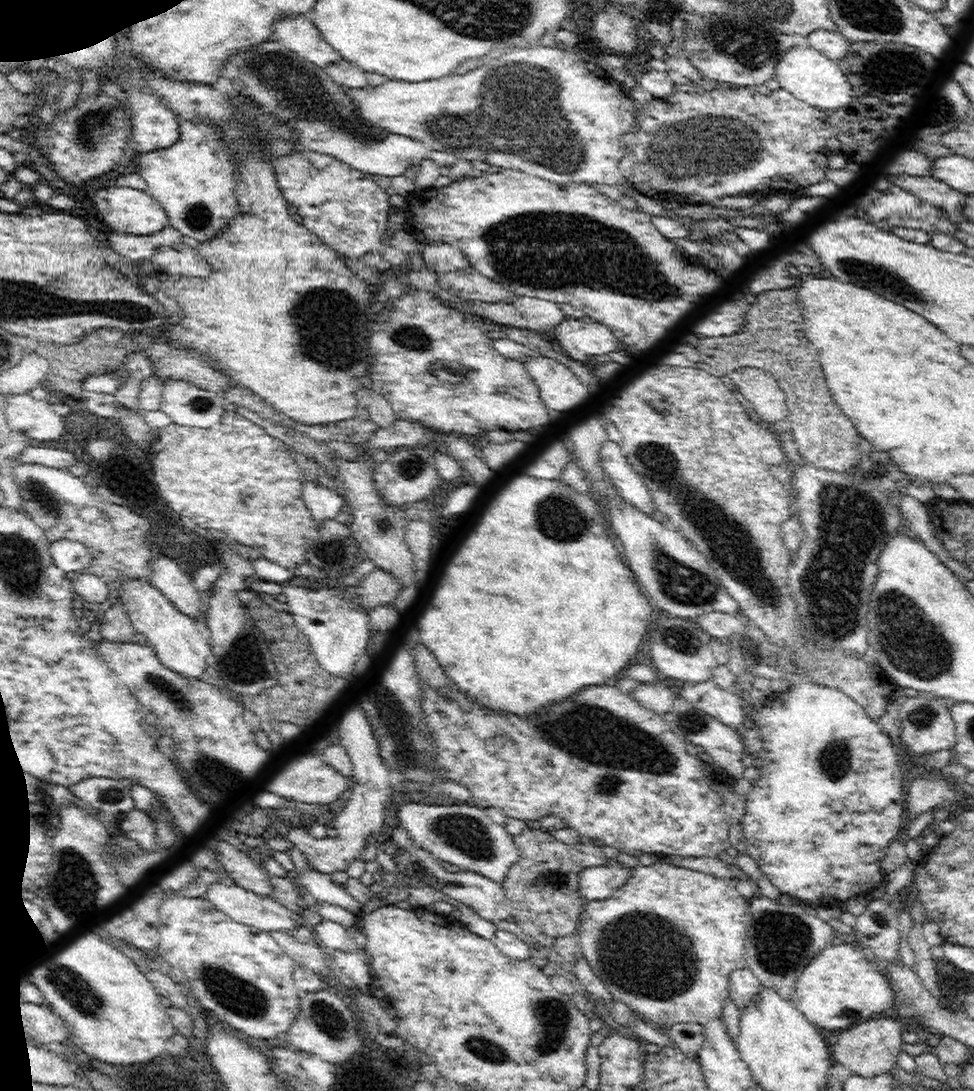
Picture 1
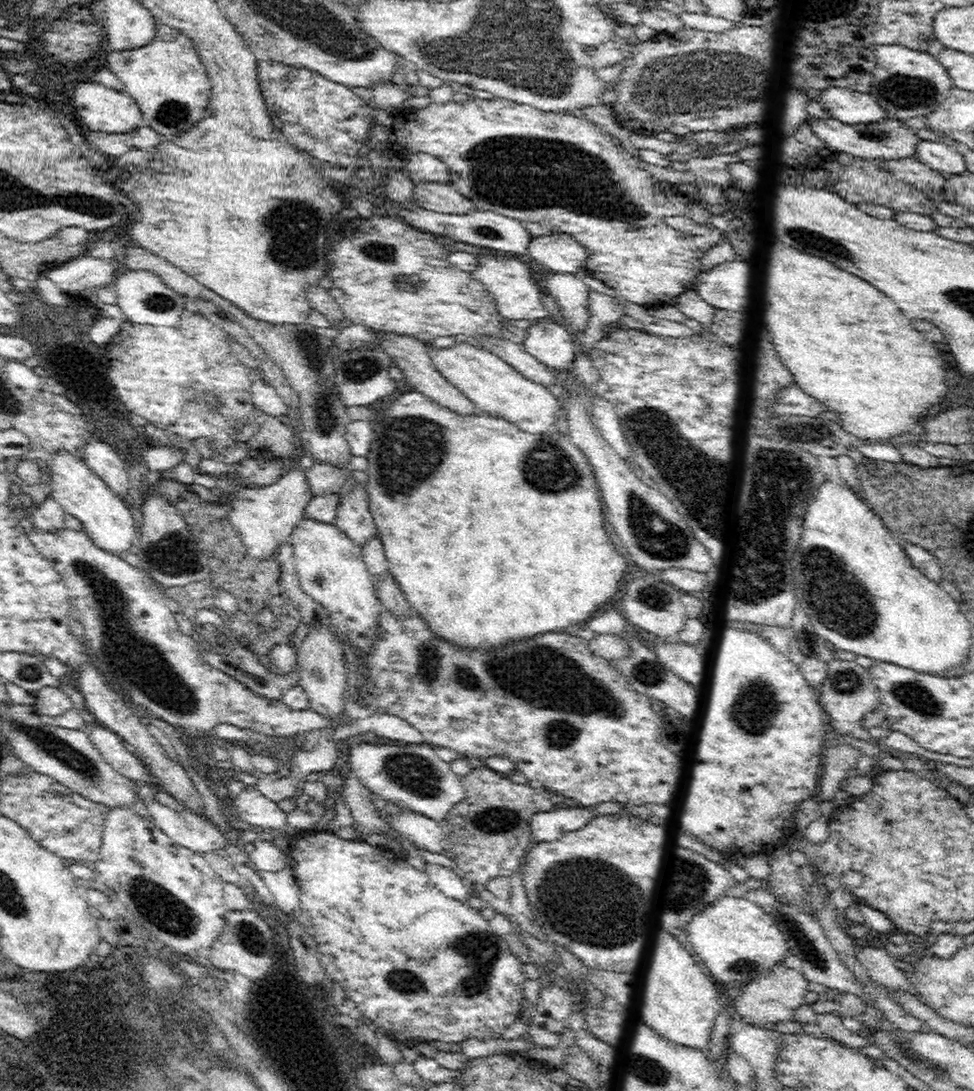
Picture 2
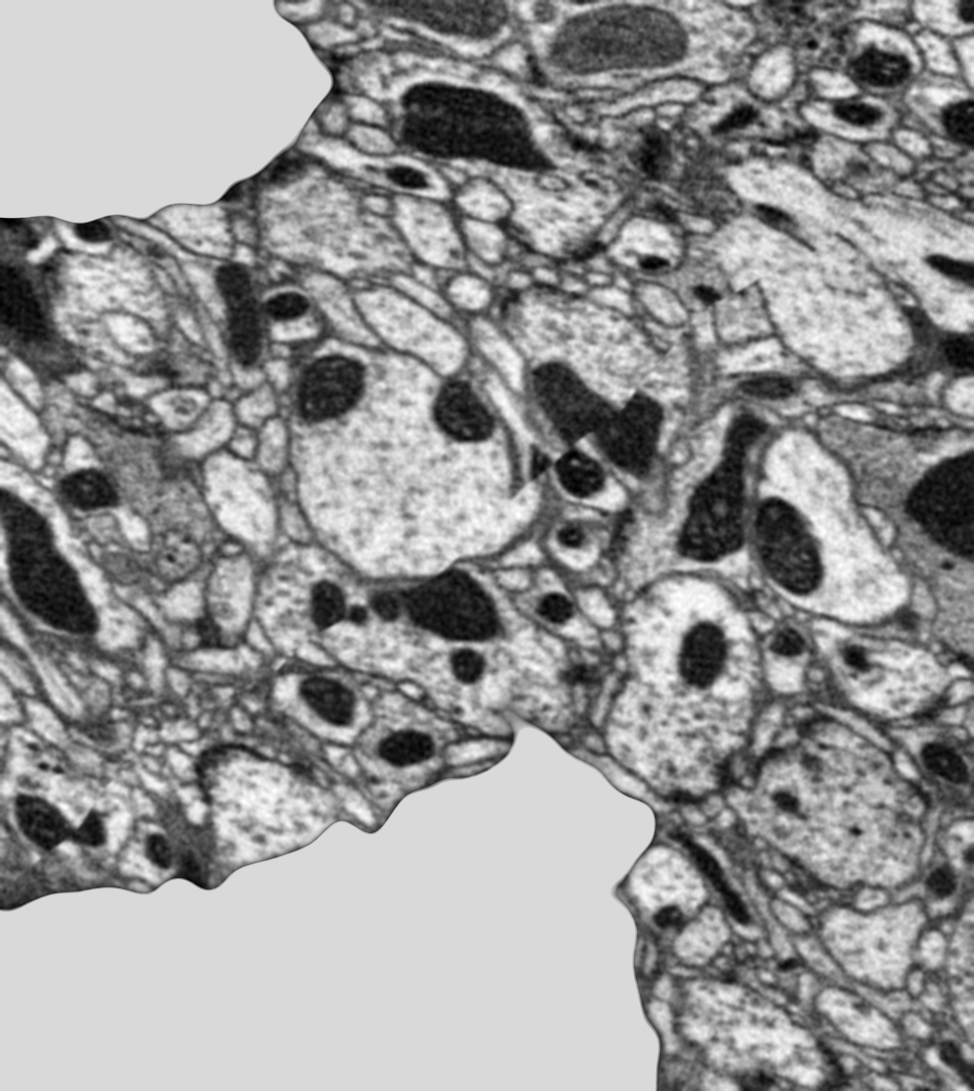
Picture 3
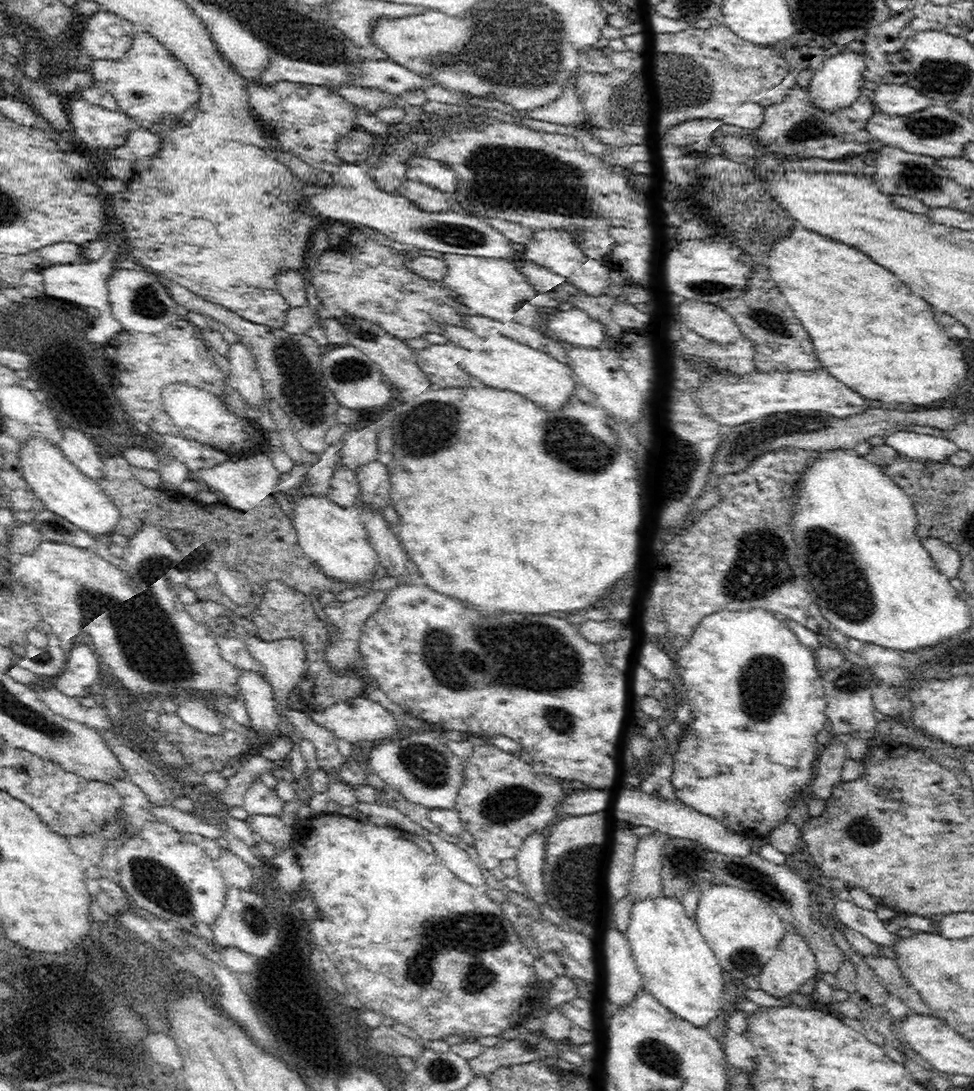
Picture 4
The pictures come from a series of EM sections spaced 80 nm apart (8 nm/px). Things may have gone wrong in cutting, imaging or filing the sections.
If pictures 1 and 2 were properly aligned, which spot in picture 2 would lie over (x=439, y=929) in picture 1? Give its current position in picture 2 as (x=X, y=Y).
(x=377, y=862)

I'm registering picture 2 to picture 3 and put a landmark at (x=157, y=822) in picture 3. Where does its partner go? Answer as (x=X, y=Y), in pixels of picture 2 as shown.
(x=243, y=906)

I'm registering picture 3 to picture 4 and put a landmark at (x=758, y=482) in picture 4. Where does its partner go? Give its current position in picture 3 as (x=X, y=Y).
(x=715, y=442)

